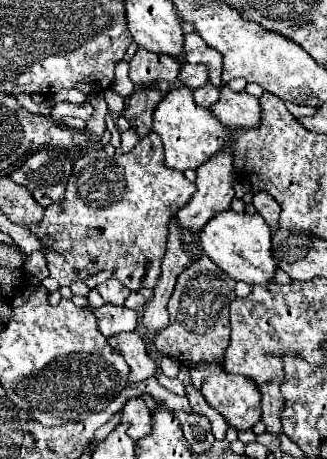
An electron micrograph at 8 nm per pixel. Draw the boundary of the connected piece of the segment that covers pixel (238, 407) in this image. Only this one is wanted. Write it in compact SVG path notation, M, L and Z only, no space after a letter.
M214 373L200 391L232 427L250 429L260 421L260 393L250 377Z

